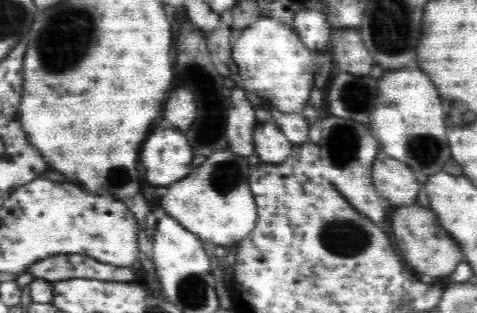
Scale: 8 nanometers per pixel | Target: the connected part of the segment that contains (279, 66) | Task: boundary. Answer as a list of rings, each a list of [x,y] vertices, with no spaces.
[[[259,17],[250,27],[242,29],[232,43],[232,61],[238,66],[242,88],[260,95],[277,111],[301,114],[314,85],[314,71],[312,51],[304,47],[300,37],[270,17]]]

